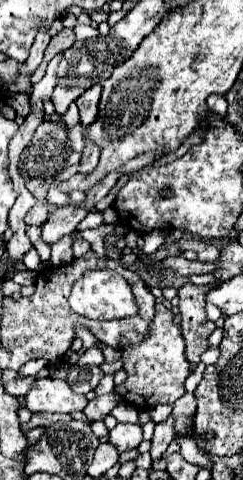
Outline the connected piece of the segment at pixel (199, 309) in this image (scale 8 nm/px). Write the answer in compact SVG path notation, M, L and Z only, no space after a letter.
M218 279L216 283L202 285L202 287L184 283L178 289L180 313L182 313L180 329L186 341L186 355L192 367L200 363L200 355L208 349L208 335L216 329L216 325L206 317L206 293L224 281L226 279Z

